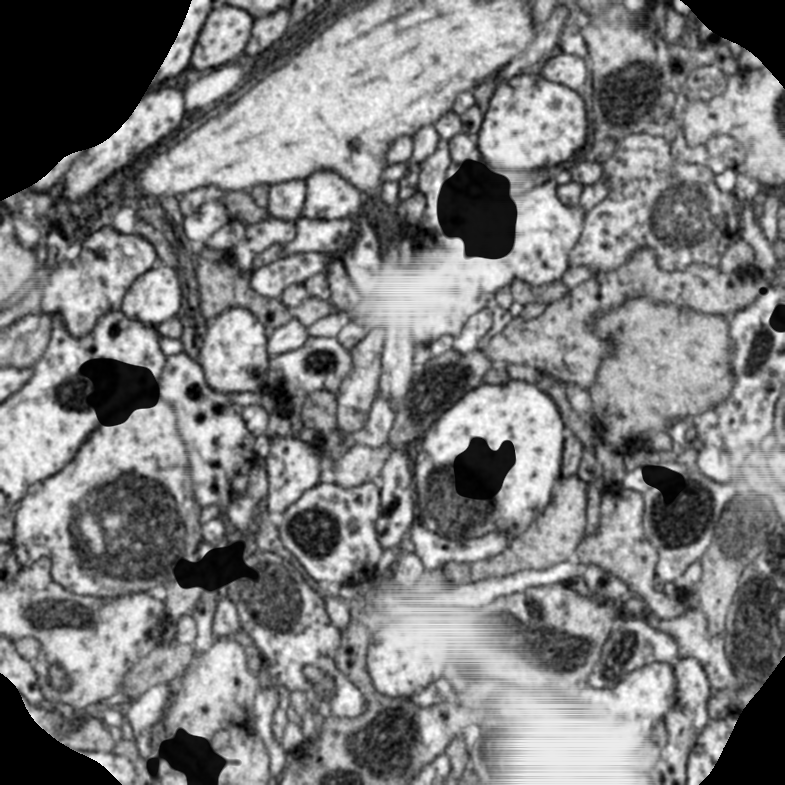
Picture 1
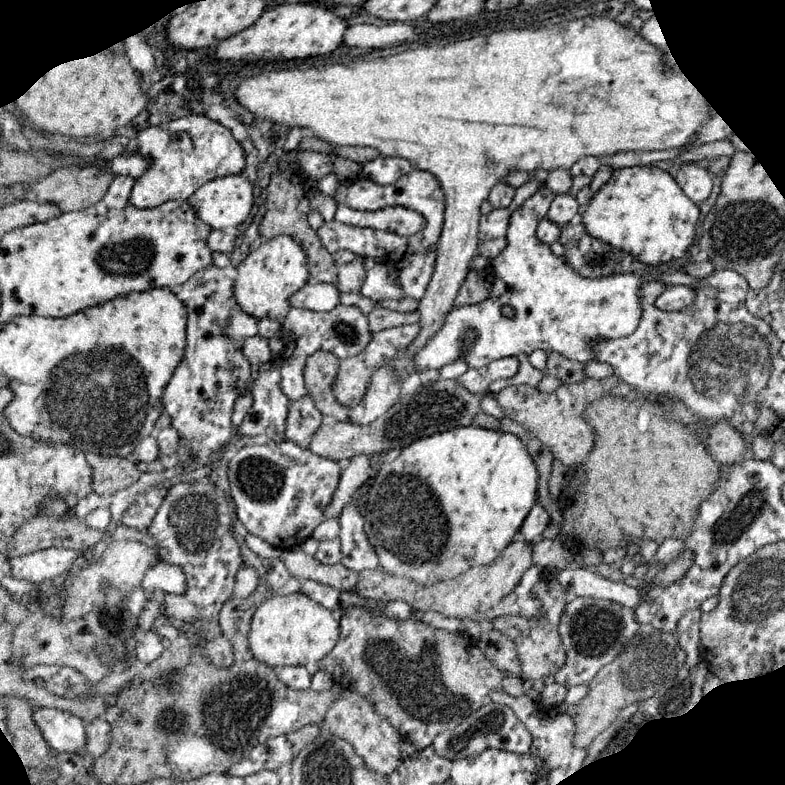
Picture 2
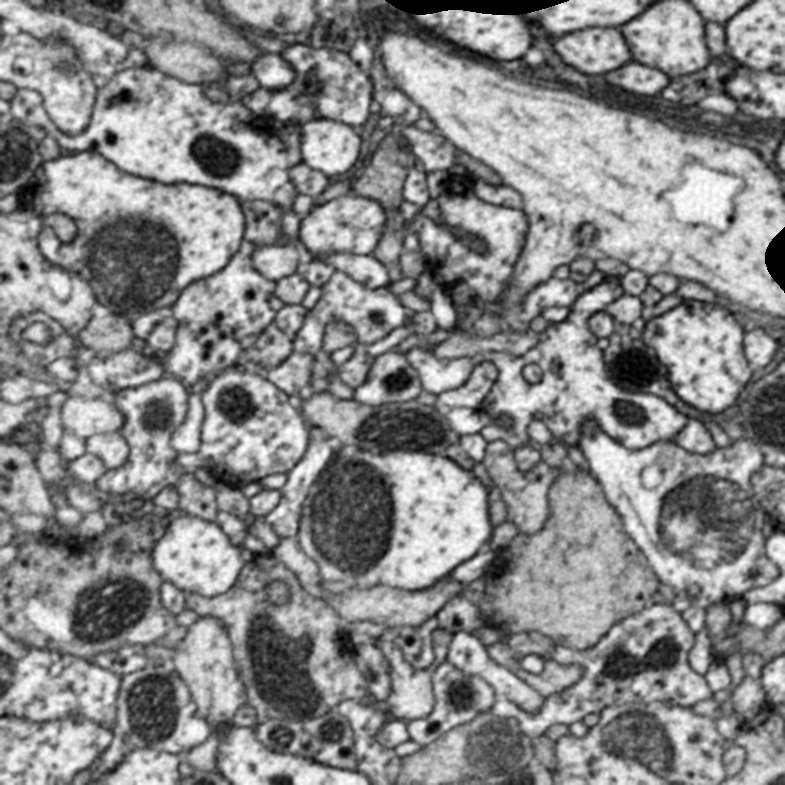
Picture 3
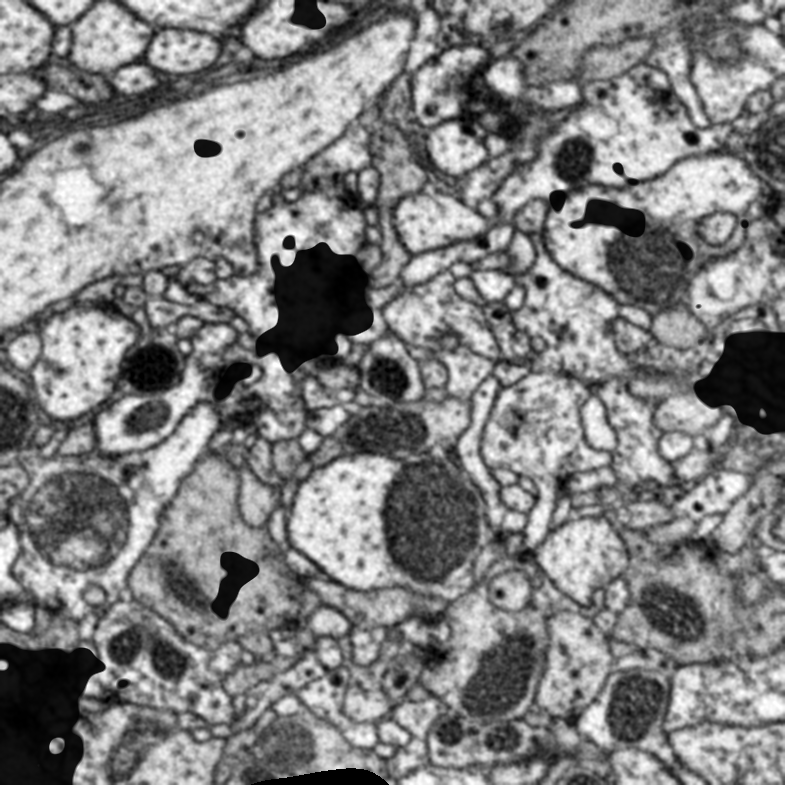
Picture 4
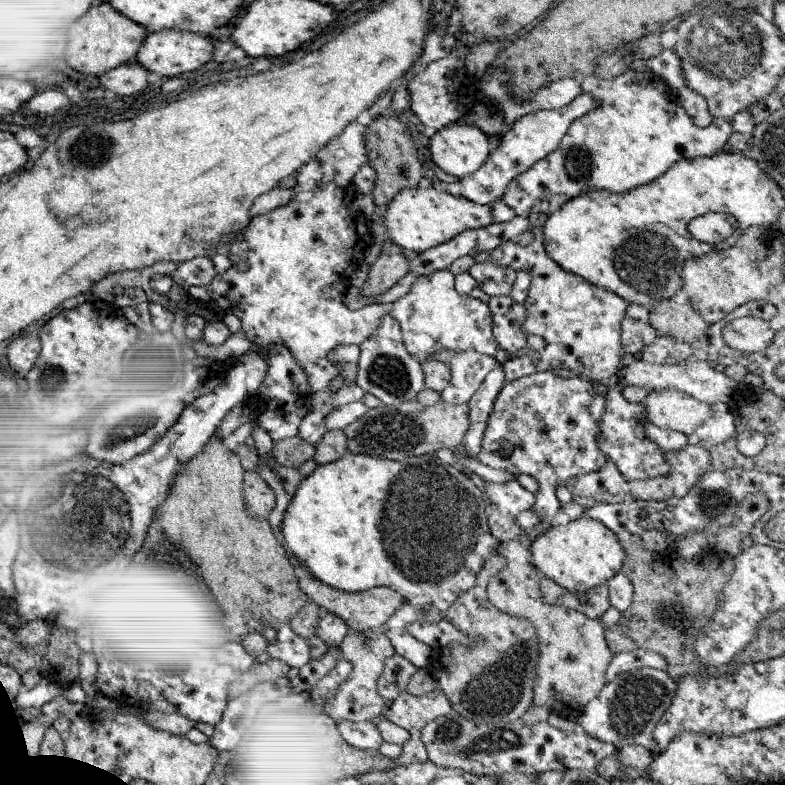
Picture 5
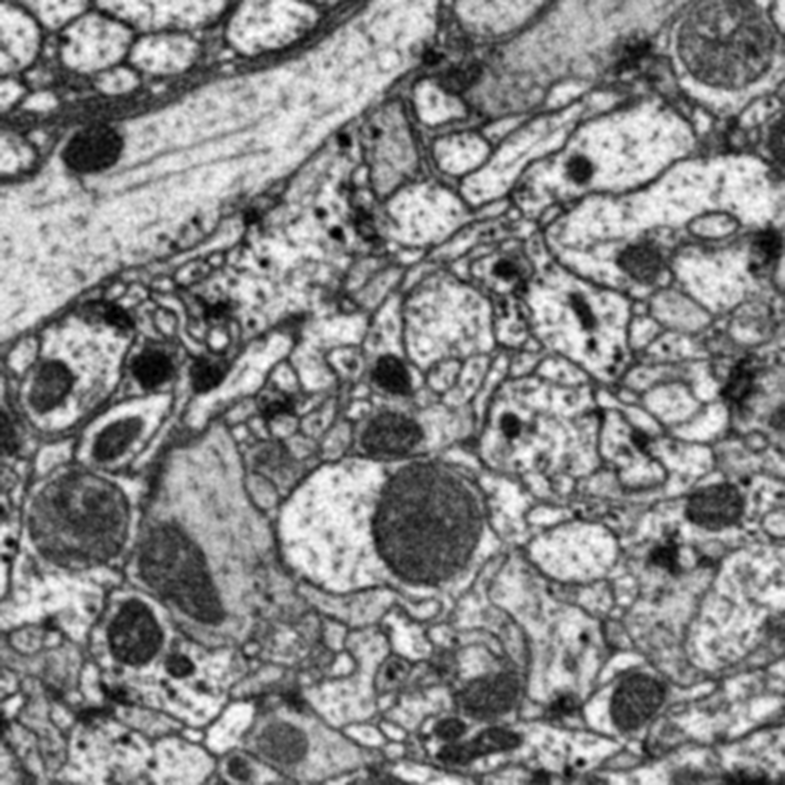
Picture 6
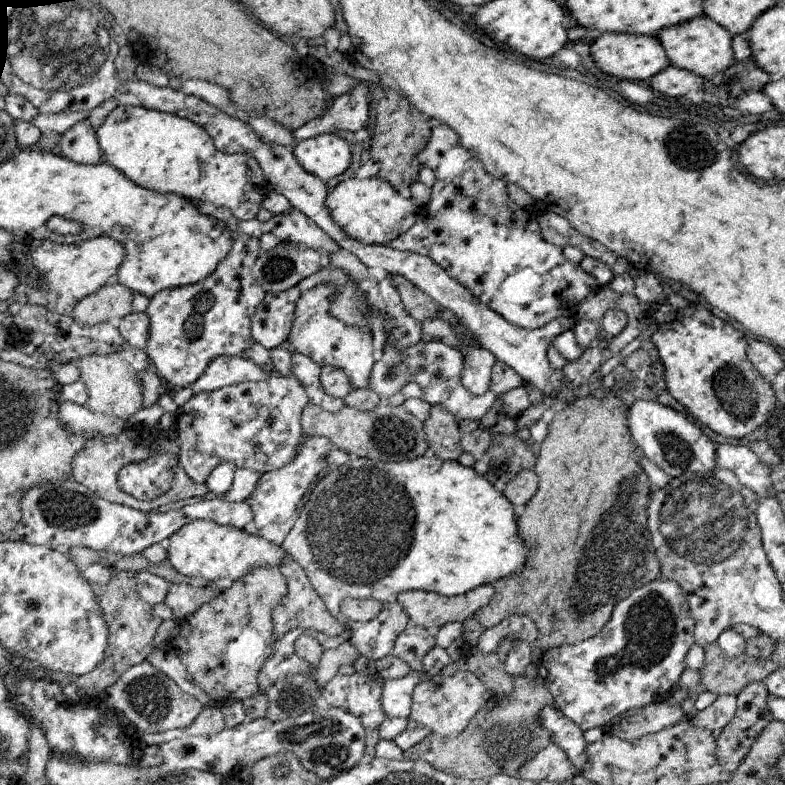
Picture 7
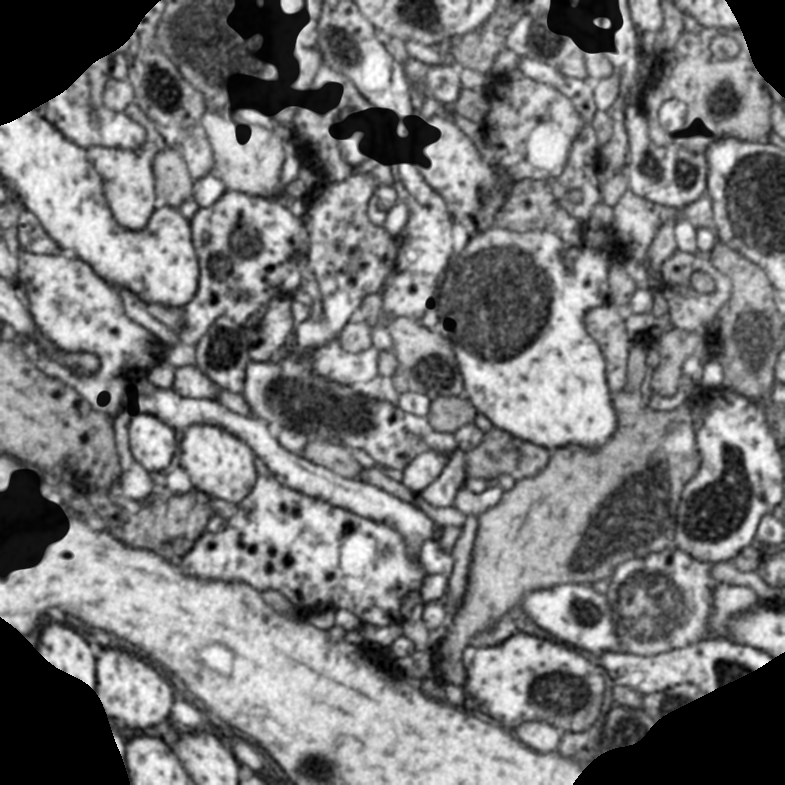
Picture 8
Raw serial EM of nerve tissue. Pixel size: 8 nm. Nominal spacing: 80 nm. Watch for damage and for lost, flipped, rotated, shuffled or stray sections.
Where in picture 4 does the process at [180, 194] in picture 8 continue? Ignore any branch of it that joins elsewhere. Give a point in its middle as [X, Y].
[669, 328]

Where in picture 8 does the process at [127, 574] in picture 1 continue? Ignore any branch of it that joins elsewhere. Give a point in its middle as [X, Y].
[54, 179]

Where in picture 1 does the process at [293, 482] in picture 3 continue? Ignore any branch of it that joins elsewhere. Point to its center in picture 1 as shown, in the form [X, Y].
[435, 550]

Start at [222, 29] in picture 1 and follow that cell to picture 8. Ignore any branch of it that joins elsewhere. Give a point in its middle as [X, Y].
[213, 767]

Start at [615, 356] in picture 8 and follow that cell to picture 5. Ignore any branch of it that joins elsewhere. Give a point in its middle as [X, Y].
[363, 612]

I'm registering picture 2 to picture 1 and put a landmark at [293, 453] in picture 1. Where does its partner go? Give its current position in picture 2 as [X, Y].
[277, 403]

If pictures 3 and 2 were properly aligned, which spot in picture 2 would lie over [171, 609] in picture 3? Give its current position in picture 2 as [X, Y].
[296, 687]

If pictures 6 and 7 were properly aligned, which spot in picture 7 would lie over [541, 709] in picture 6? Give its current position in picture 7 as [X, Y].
[243, 709]

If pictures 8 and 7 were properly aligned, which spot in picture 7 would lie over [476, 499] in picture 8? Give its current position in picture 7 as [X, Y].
[526, 417]

